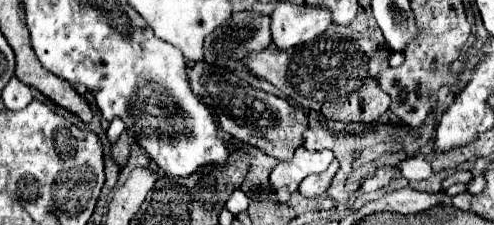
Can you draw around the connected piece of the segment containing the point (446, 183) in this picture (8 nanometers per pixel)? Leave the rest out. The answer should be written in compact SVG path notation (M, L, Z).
M456 171L454 175L450 175L450 177L446 177L444 181L442 181L442 187L444 189L448 189L450 185L454 185L454 183L468 183L472 179L472 173L470 171Z

